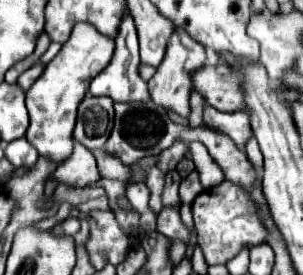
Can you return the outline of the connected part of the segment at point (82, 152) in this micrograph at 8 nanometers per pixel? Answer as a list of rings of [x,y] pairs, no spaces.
[[[76,142],[72,156],[62,164],[58,164],[58,168],[48,176],[48,180],[82,188],[82,186],[96,184],[100,180],[100,170],[96,166],[94,154]]]

